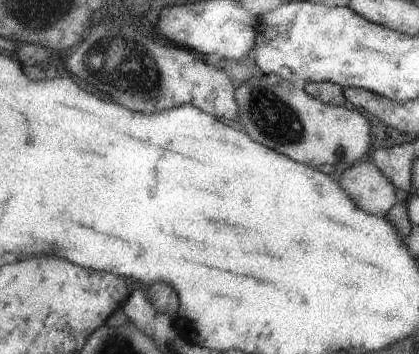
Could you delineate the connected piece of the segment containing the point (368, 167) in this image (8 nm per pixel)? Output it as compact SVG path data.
M371 159L346 169L340 181L348 196L366 212L384 217L398 202L394 183Z

